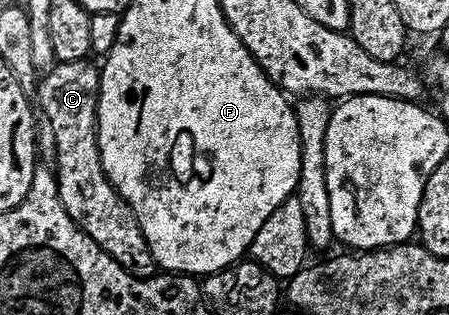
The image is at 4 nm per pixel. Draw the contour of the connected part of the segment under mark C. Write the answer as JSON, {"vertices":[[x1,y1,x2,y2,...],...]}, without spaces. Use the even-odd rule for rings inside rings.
{"vertices":[[82,60,80,62,57,62,56,65,46,73,50,74,47,75,46,78,42,77,40,79,39,85,35,90,35,98,37,96,38,100,41,101,41,110,45,113,42,114,44,121,49,122,51,124,51,132,55,132,55,152,57,153,55,165,57,167,59,194,63,200,63,208,67,208,67,212,75,219,77,225,87,232,87,236,91,236,91,240,98,242,124,270,129,271,130,274,134,274,136,278,151,278,155,273,155,263,153,253,150,252,147,240,143,236,143,228,139,228,139,220,135,216,133,209,129,207,129,203,125,202,121,193,109,183,109,177,105,175,105,169,101,163,101,153,99,152,99,144,97,143,97,97,101,91,101,71,96,65,93,67,91,63,92,61,89,60]]}

